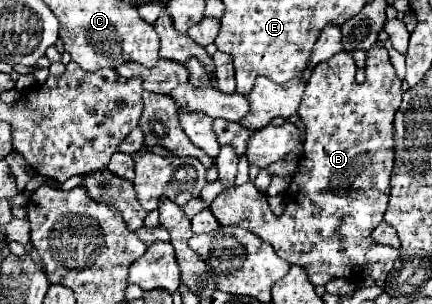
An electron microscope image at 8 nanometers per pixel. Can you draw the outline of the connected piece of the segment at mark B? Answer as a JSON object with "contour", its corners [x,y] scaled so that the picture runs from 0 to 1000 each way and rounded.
{"contour":[[[866,148],[852,168],[843,273],[819,266],[819,234],[819,194],[801,168],[778,181],[778,220],[764,220],[764,194],[745,201],[741,220],[727,220],[727,247],[708,280],[708,306],[690,359],[690,378],[708,411],[704,510],[690,530],[690,556],[667,615],[667,674],[648,714],[634,707],[618,645],[602,635],[586,599],[514,628],[486,674],[509,740],[565,747],[620,793],[657,859],[708,878],[727,938],[755,938],[778,911],[806,924],[833,924],[847,911],[894,924],[912,859],[926,842],[924,822],[912,813],[861,799],[856,760],[880,734],[903,641],[903,576],[912,549],[912,378],[931,339],[931,266],[917,253],[898,168],[884,148]]]}

